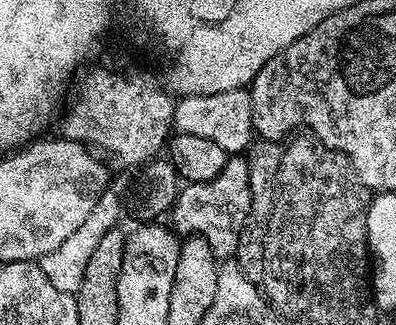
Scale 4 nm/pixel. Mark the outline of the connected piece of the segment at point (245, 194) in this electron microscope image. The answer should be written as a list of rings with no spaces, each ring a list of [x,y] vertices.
[[[229,156],[221,171],[211,180],[191,182],[180,187],[177,199],[173,201],[171,226],[178,235],[201,238],[217,259],[225,260],[237,253],[240,232],[245,226],[249,208],[251,188],[248,164],[244,157]]]

